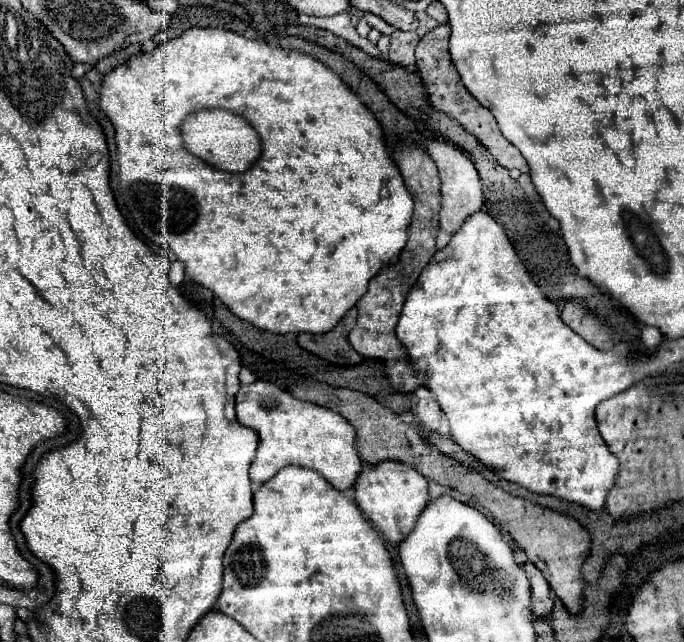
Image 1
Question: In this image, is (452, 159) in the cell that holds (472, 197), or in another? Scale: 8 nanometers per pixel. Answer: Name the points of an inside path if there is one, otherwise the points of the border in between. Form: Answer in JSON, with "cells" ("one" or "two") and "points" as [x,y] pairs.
{"cells":"one","points":[[464,178]]}

